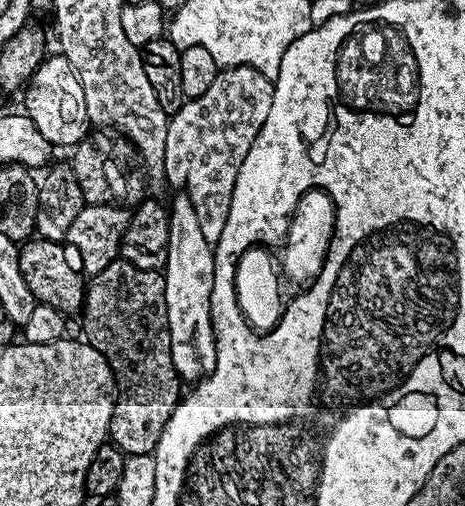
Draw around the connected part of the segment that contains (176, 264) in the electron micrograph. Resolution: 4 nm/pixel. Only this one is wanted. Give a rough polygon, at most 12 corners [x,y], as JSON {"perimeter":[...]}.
{"perimeter":[[186,193],[169,203],[161,274],[180,380],[215,368],[215,249]]}

